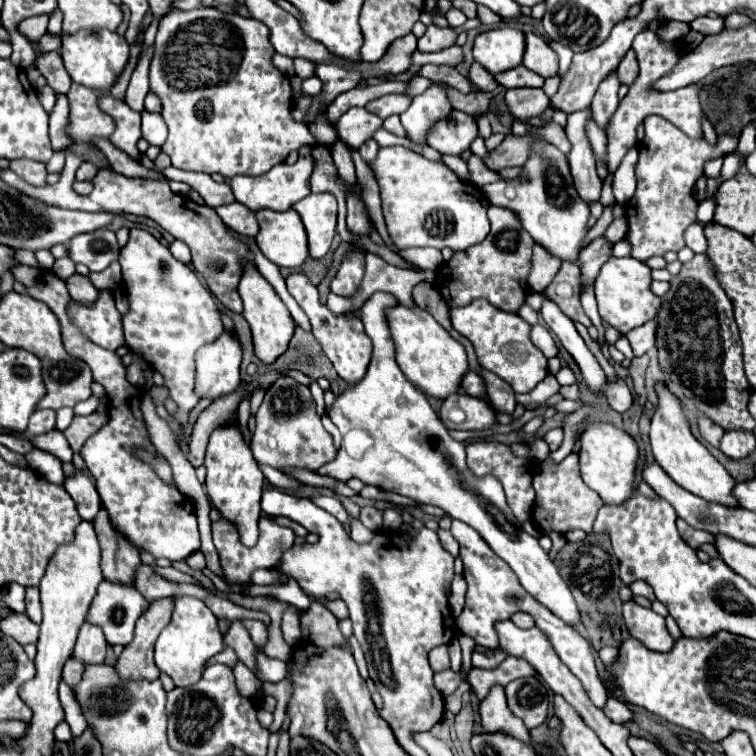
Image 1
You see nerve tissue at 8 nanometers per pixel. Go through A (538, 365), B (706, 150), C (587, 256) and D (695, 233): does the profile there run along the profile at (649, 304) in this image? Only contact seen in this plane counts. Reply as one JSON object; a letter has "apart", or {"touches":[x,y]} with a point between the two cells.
{"A":"apart","B":{"touches":[636,258]},"C":{"touches":[601,268]},"D":"apart"}

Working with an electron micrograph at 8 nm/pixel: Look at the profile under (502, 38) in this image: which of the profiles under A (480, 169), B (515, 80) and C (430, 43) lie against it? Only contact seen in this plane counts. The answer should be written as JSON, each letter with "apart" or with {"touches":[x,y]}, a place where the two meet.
{"A":"apart","B":{"touches":[508,69]},"C":"apart"}

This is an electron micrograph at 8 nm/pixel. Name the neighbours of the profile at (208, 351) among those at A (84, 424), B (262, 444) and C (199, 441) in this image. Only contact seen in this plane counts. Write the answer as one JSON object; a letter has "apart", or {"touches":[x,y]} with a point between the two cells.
{"A":"apart","B":"apart","C":{"touches":[226,394]}}

